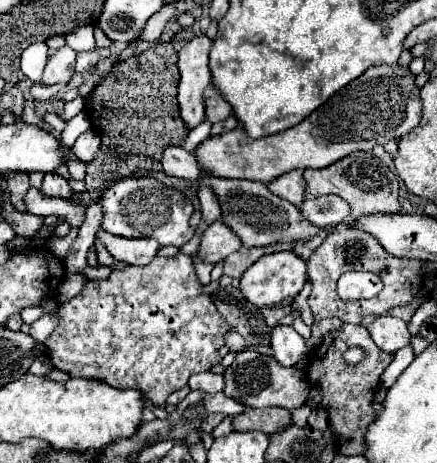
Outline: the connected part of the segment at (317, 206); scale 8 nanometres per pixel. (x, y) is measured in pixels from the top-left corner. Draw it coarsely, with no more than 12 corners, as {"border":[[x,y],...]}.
{"border":[[340,196],[302,202],[306,218],[318,226],[336,226],[350,214]]}

